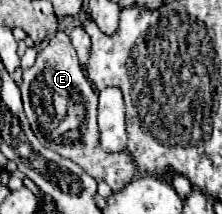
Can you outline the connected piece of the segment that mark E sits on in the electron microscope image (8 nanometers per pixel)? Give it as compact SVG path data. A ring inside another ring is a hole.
M58 31L48 41L48 45L38 53L36 63L24 71L20 93L30 127L44 147L60 153L62 157L72 159L94 179L104 179L112 191L118 191L132 181L136 173L136 165L130 153L128 151L106 153L98 143L98 125L96 125L98 95L92 89L92 83L78 61L70 37L64 31ZM68 111L74 111L76 115L74 119L62 125Z

